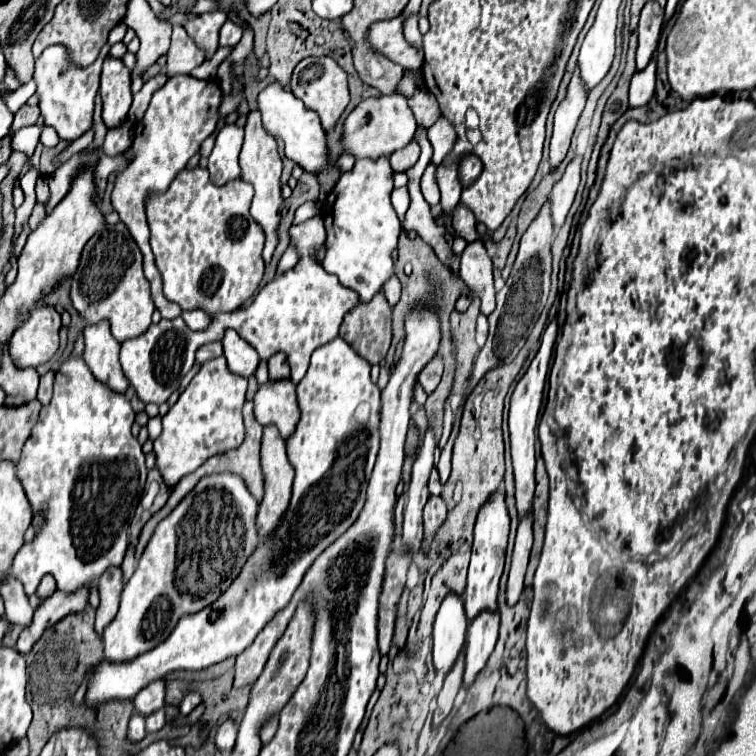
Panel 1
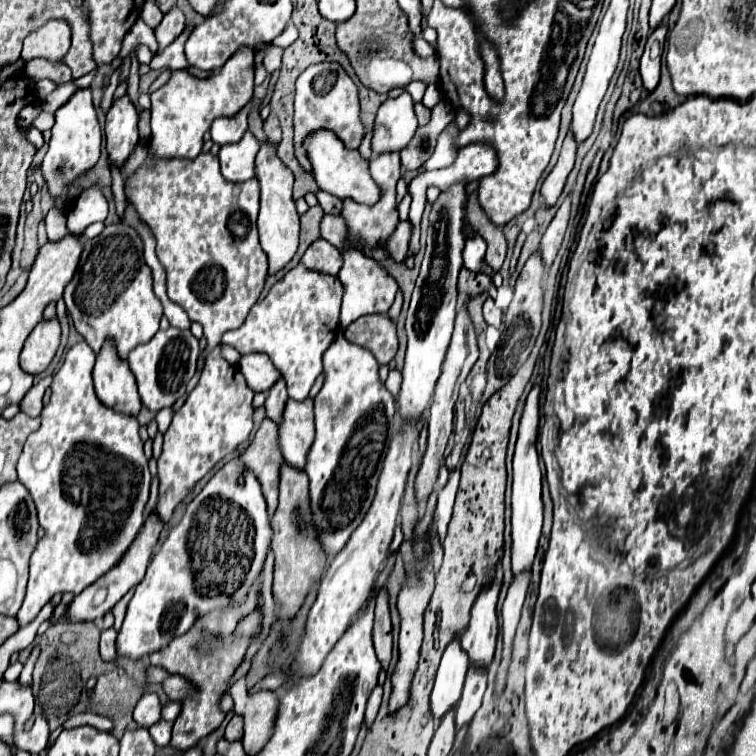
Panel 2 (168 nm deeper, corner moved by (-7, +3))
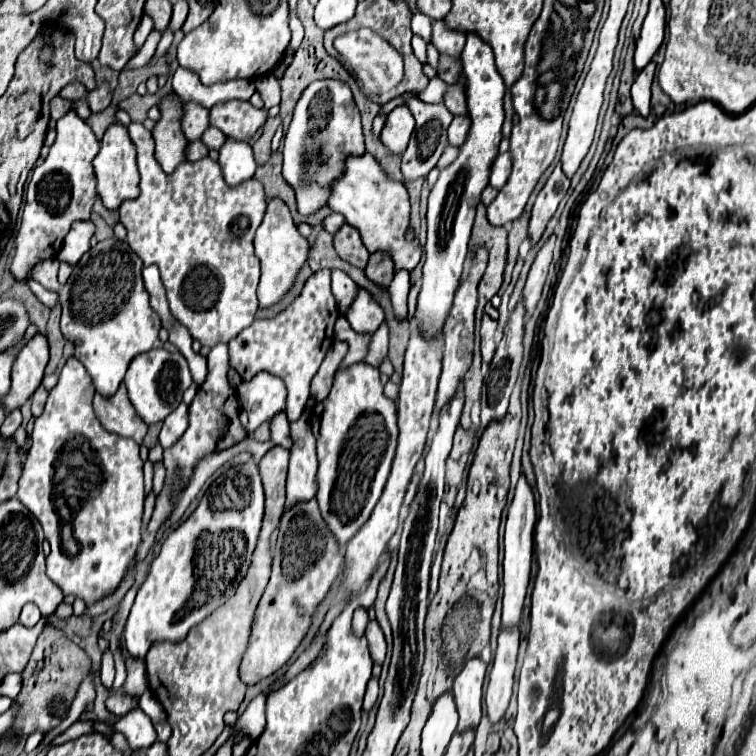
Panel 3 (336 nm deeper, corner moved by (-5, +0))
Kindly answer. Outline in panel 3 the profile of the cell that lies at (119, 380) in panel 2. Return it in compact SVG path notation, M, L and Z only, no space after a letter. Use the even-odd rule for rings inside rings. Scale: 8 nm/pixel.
M124 383L118 387L116 395L104 397L104 395L96 393L94 395L94 411L96 411L96 417L100 419L100 423L108 431L130 437L136 443L142 443L142 437L146 435L148 425L136 415L134 407L128 399Z

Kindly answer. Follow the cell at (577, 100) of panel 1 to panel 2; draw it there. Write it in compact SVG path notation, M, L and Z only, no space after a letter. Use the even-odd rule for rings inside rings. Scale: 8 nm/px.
M568 132L566 140L564 140L564 146L560 150L560 158L556 162L556 166L552 168L552 172L546 176L546 180L542 182L542 202L544 202L544 208L552 208L562 190L564 190L564 184L566 184L566 178L570 174L570 170L574 168L574 158L576 158L576 142L574 142L574 136L572 132Z

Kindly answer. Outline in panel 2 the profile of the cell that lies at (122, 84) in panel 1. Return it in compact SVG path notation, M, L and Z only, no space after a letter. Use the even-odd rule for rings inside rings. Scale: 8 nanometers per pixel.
M128 96L116 100L106 114L108 164L122 168L138 144L138 114Z

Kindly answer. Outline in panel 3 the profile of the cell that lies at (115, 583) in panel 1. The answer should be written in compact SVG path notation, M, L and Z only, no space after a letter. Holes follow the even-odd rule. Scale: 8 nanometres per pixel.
M106 649L104 655L102 655L100 673L102 673L102 683L104 683L106 687L112 687L112 683L114 683L114 673L116 673L116 671L114 671L114 657L112 657L110 649Z

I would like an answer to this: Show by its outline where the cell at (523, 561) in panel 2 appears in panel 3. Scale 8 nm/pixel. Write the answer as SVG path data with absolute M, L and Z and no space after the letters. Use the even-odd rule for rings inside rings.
M520 473L514 499L508 509L508 519L506 519L506 537L504 537L504 561L502 561L502 587L504 587L504 597L502 597L502 625L518 625L528 581L530 581L530 565L532 565L532 553L534 553L534 527L536 527L536 503L534 503L534 493L532 487L526 481L526 475Z

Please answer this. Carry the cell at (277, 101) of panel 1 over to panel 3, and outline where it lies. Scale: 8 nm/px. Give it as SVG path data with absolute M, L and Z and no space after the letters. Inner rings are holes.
M364 153L360 157L356 155L346 157L344 171L330 185L328 207L332 211L342 213L346 217L346 223L360 231L362 241L370 253L374 253L376 249L388 251L394 259L396 269L412 271L418 265L422 255L418 241L404 239L404 233L410 225L408 191L402 183L388 179L386 173L380 169L378 161L370 153Z

